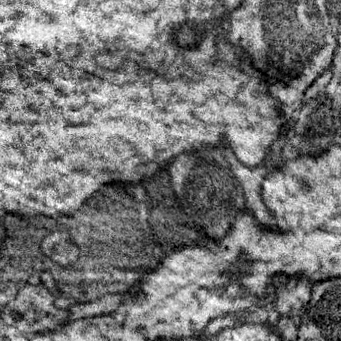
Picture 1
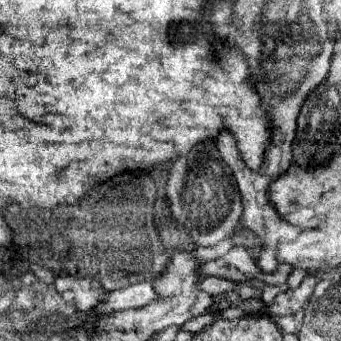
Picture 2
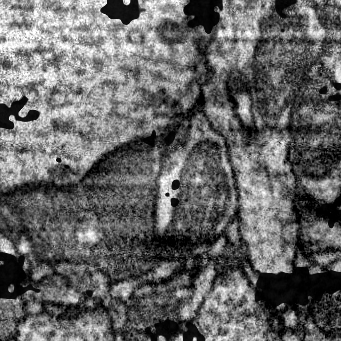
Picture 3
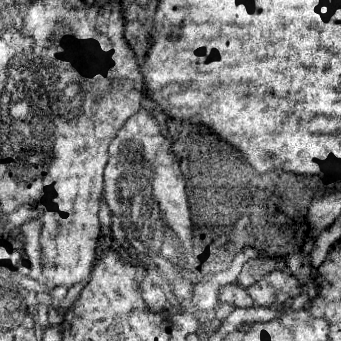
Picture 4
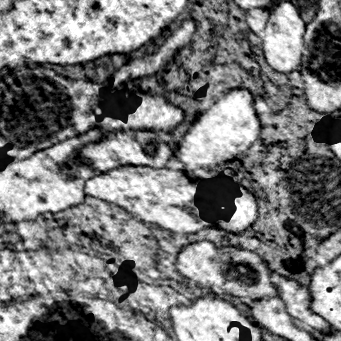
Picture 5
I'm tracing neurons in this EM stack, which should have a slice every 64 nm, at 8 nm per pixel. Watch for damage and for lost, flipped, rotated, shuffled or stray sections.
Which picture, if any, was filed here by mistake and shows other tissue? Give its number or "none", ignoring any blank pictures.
5

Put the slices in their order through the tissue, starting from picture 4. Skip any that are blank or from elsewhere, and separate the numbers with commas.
4, 3, 2, 1

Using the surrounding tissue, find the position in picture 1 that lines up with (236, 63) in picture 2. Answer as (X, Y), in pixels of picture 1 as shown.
(235, 63)

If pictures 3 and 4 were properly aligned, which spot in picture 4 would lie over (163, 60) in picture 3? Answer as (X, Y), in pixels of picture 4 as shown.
(177, 60)

